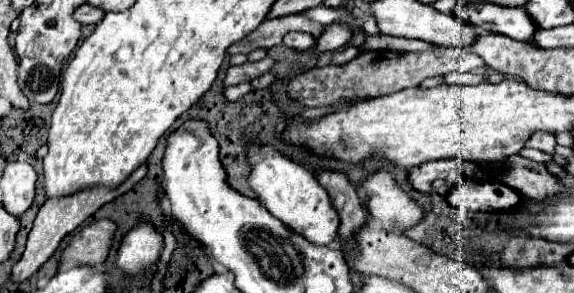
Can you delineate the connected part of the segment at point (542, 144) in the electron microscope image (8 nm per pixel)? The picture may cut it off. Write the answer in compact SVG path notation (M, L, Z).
M535 132L527 144L527 148L535 148L535 150L541 150L541 152L547 152L547 154L553 154L555 152L555 136L553 134L547 134L547 132Z

